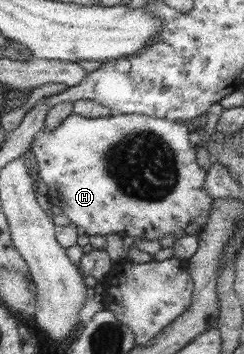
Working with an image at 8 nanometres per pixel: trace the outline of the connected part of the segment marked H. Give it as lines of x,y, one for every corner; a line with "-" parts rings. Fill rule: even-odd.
127,114
116,116
105,116
88,119
79,115
68,115
62,123
51,130
40,128
34,139
31,141
29,152
33,158
38,177
47,185
46,199
51,205
56,205
62,213
71,221
74,226
82,227
86,235
108,235
118,233
120,236
141,237
144,241
160,239
163,235
172,235
175,239
183,235
195,235
202,231
207,223
211,211
211,197
203,190
204,169
198,167
194,159
194,149
188,141
188,131
184,125
178,125
174,121
167,121
166,118
147,117
143,114

